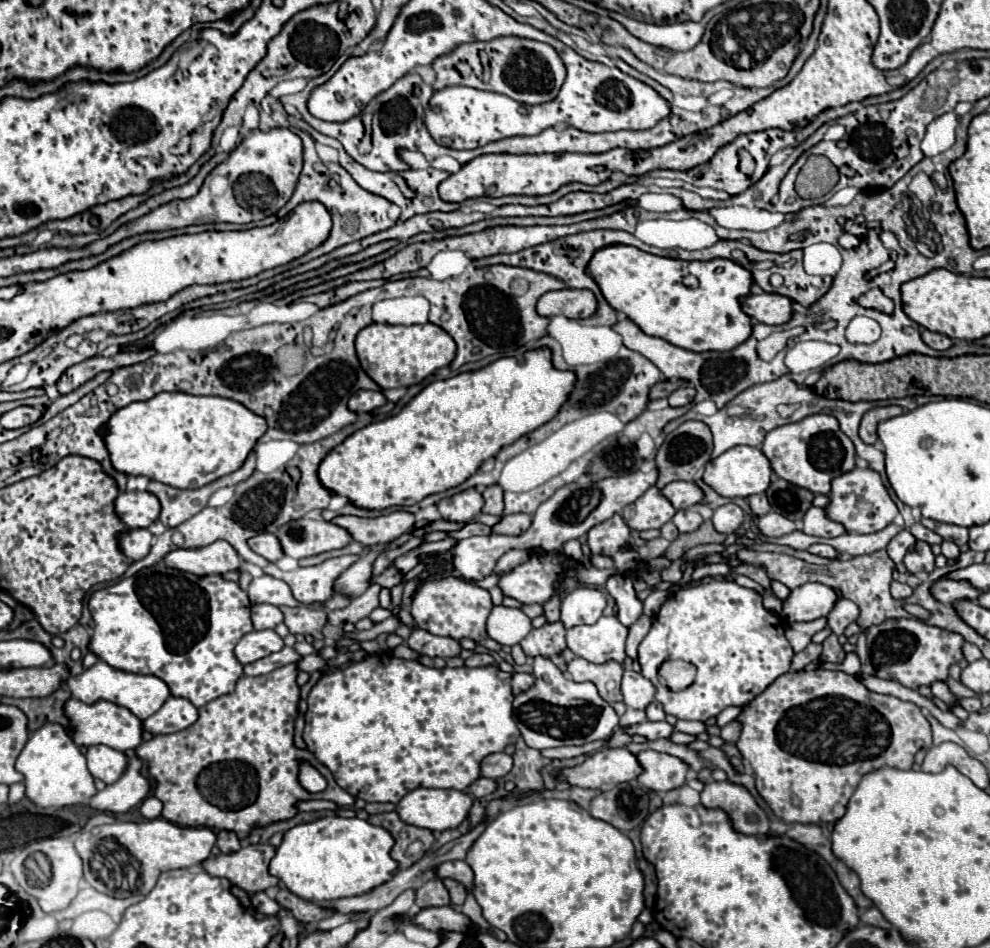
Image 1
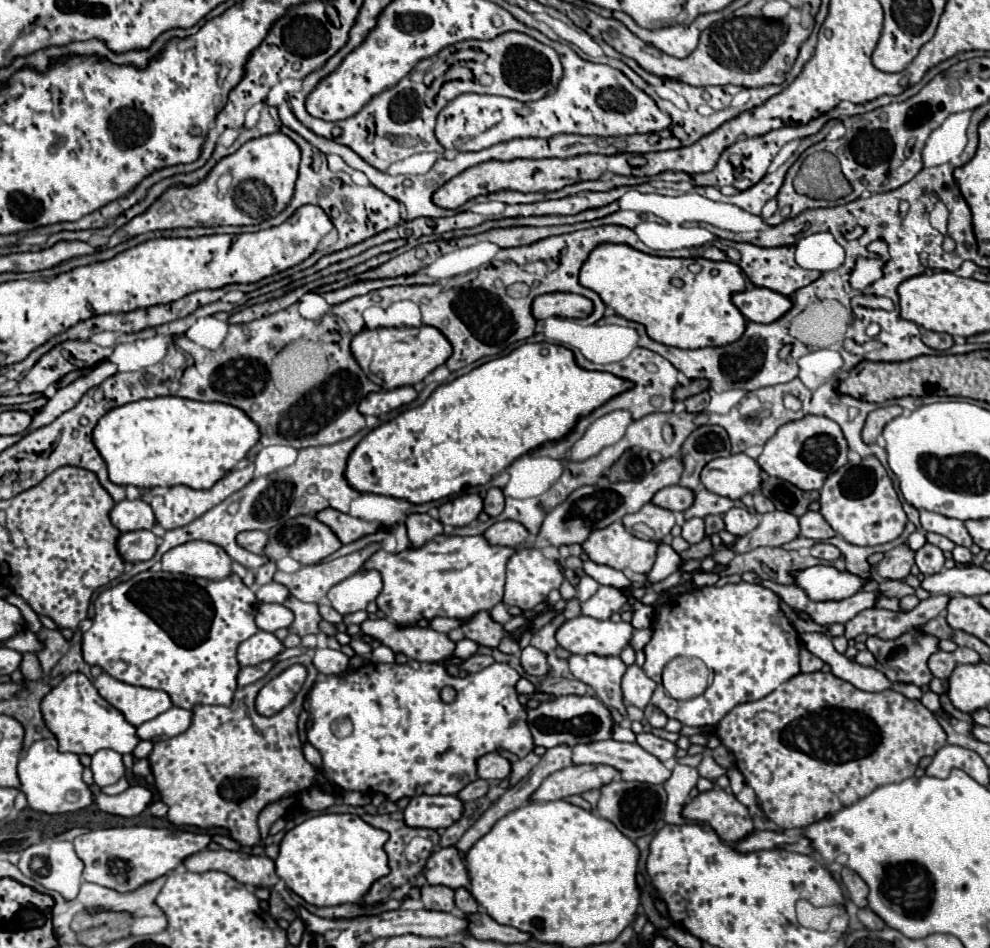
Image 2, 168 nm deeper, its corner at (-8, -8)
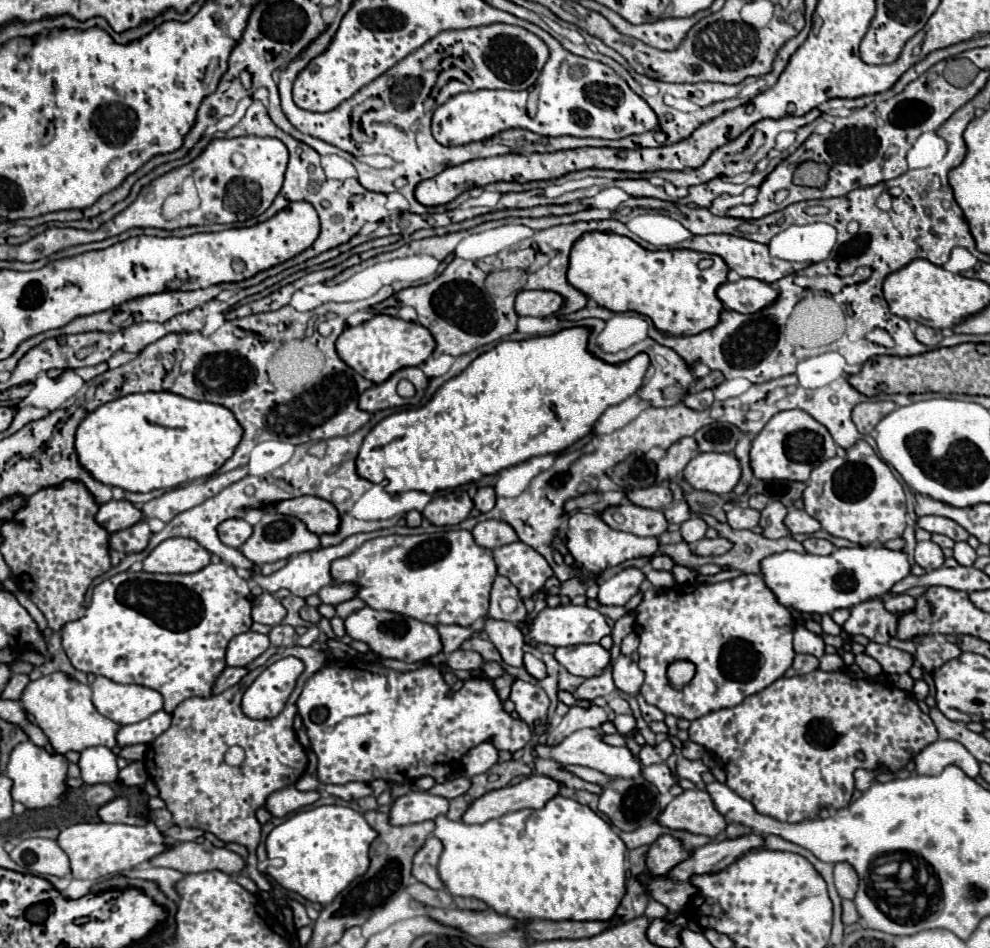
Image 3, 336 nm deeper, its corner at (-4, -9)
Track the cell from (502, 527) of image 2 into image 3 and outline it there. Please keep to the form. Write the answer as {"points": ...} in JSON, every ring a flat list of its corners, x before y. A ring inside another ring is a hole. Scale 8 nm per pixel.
{"points":[[500,520,478,522,472,530,472,536,478,546,490,548,490,550,518,540,518,536,514,536,514,528,510,528,510,524,502,524]]}

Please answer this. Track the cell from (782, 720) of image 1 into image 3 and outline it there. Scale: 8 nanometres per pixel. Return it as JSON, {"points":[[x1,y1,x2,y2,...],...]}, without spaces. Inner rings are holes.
{"points":[[814,670,810,674,792,678,782,676,734,708,724,708,696,718,690,724,688,734,692,742,704,746,706,752,714,754,722,762,726,770,726,784,738,796,752,802,760,814,772,816,780,822,812,820,818,816,820,808,840,810,848,806,854,794,852,774,856,768,886,766,886,770,898,772,922,748,938,740,934,722,920,710,910,692,880,680,874,682,852,678,844,670],[858,752,864,752,864,760,856,758]]}

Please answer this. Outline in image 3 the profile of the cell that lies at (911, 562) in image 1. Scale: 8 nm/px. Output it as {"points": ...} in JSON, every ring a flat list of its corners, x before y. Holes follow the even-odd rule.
{"points":[[928,540,928,542,918,542,916,552,914,552,914,560,918,566,922,566,926,570,936,570,944,564,944,554,936,542]]}

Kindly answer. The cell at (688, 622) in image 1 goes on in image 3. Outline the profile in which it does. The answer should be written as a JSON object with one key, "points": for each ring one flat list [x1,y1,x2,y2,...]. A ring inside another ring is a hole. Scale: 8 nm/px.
{"points":[[742,574,718,584,684,584,664,592,646,590,642,592,642,602,636,606,634,626,634,632,640,638,638,666,644,672,640,694,648,704,660,708,664,714,686,720,696,720,710,712,738,706,746,696,752,696,770,686,774,680,782,678,784,672,792,666,794,626,796,622,790,610,782,608,782,604,778,604,778,600,766,592,766,584,762,584,762,578,756,574],[676,660,688,660,696,666,694,678,682,688,674,688,666,676,668,666]]}

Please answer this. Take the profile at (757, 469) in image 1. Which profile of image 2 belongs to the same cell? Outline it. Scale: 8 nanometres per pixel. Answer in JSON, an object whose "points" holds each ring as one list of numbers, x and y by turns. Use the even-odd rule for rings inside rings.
{"points":[[738,453,710,461,702,469,700,479,708,491,736,501,744,495,756,493,762,487,760,473,762,469,752,457]]}

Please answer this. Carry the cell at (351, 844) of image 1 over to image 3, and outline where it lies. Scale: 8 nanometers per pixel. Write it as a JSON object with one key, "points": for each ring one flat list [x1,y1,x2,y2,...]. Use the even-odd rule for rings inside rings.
{"points":[[316,806,302,810,278,824,266,838,268,874,286,890,298,892,310,902,328,904,354,876,370,866,368,850,376,832,364,816,348,806]]}

